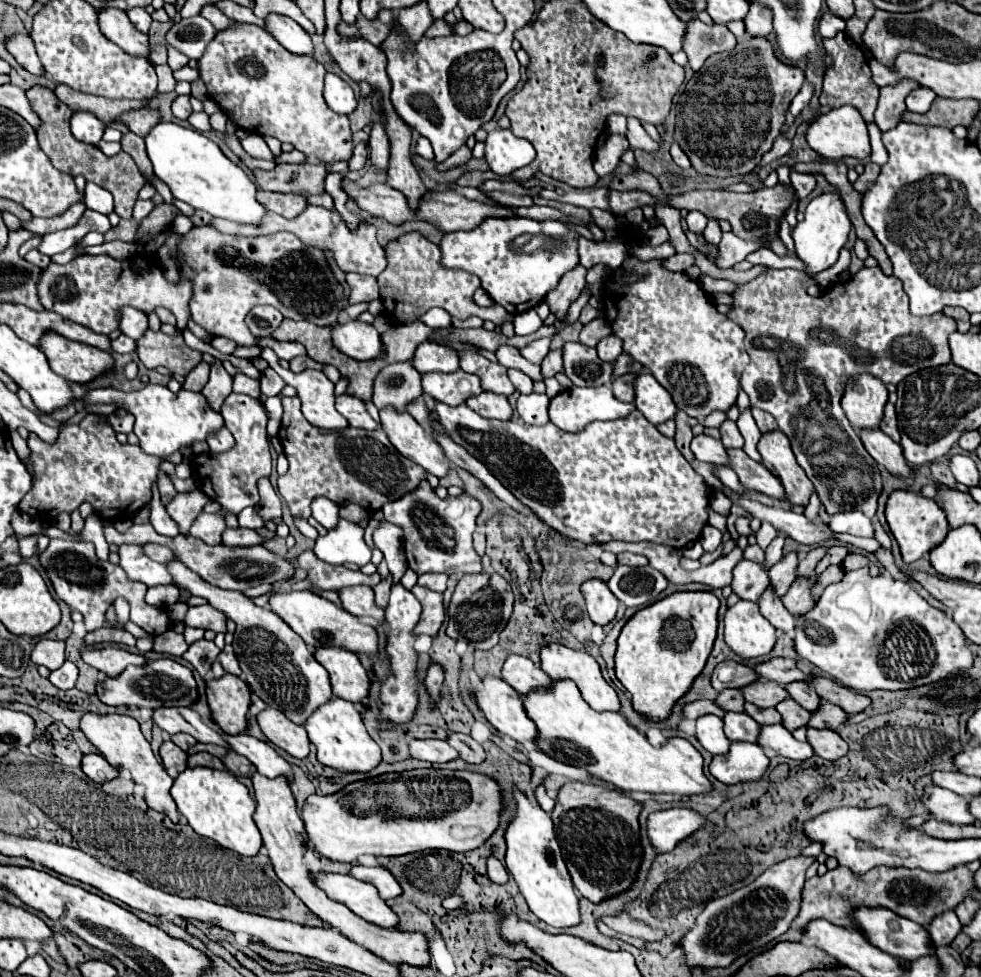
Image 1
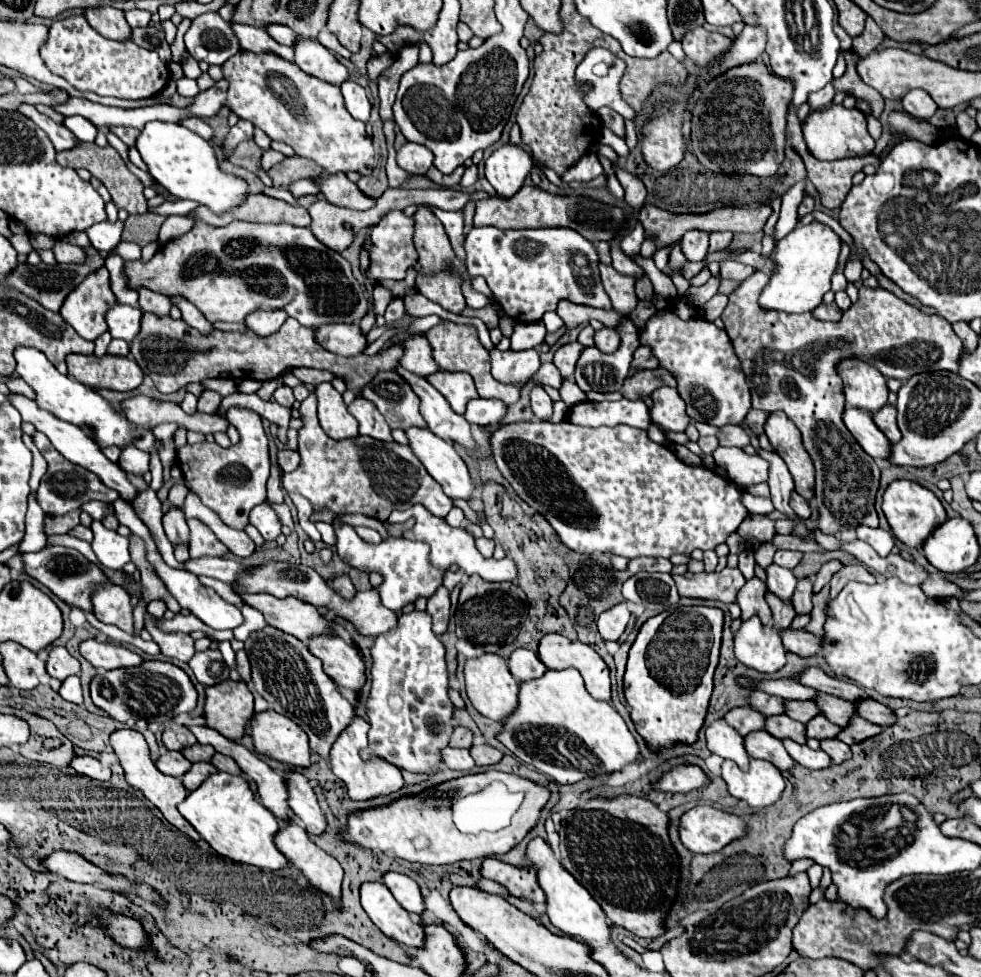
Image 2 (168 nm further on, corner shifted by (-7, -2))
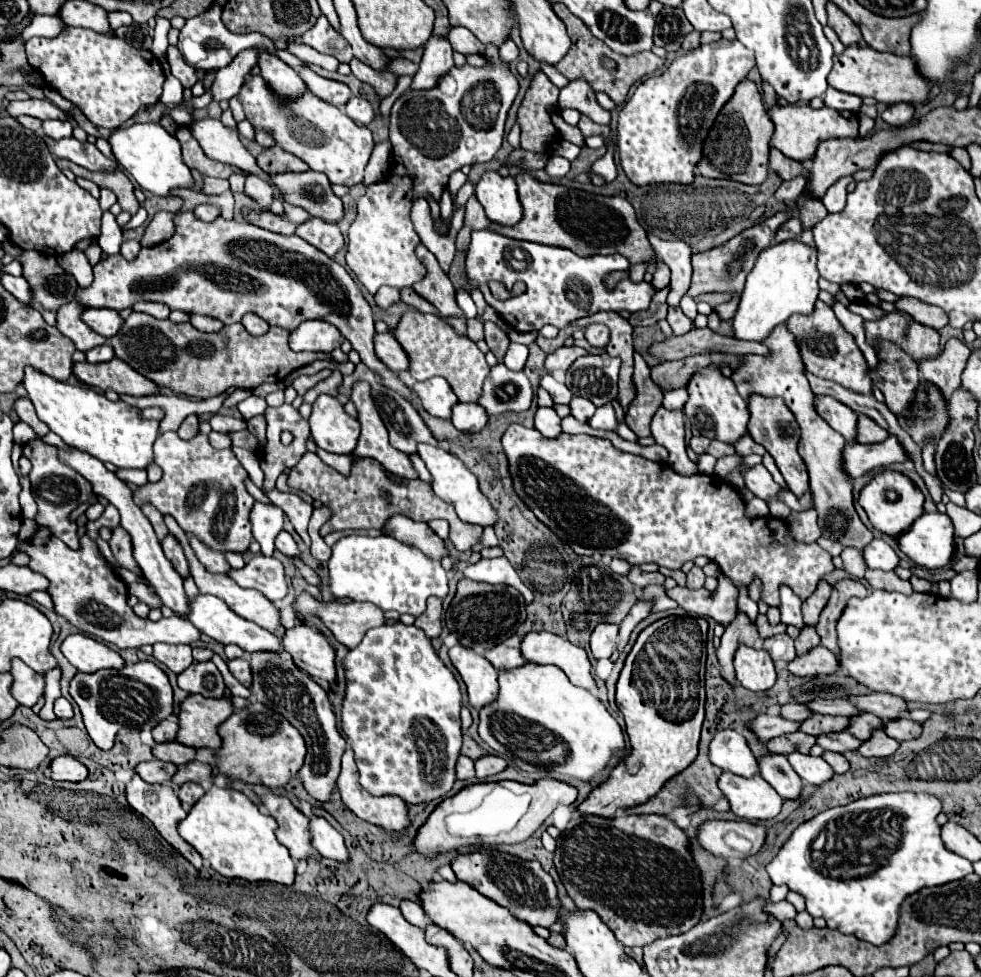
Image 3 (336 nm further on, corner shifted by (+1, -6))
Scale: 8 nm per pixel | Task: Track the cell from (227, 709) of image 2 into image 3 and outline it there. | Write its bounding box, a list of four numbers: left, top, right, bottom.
[177,695,233,749]

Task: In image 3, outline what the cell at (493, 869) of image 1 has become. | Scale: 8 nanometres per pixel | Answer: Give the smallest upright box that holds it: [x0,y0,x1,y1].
[451,847,561,927]

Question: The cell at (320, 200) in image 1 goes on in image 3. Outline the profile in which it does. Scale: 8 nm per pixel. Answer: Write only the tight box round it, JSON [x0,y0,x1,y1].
[295,217,343,257]

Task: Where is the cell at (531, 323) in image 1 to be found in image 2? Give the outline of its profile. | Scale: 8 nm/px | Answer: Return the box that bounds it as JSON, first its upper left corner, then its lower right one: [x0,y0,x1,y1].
[511,321,547,351]

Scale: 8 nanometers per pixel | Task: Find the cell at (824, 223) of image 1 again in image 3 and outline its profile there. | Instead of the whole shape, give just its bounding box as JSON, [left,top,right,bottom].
[731,239,819,341]

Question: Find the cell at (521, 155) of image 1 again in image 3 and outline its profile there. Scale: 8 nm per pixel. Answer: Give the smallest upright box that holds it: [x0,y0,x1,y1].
[475,171,523,227]

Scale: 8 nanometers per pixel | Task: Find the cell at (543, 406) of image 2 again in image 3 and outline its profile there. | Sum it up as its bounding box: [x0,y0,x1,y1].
[535,407,563,439]

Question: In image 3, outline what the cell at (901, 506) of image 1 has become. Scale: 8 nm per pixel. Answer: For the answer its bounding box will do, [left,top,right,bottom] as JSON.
[859,469,925,537]

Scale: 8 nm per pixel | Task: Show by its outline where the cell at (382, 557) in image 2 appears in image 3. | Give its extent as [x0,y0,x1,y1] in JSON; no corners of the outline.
[329,535,449,617]

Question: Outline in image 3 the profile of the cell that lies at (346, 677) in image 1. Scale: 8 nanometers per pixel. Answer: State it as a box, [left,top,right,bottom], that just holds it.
[283,623,335,683]

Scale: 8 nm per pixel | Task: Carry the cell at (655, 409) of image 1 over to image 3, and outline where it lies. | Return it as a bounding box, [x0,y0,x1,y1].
[651,407,697,475]

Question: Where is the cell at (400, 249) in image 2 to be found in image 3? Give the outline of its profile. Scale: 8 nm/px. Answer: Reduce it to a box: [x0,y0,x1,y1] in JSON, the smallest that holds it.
[345,45,519,295]

